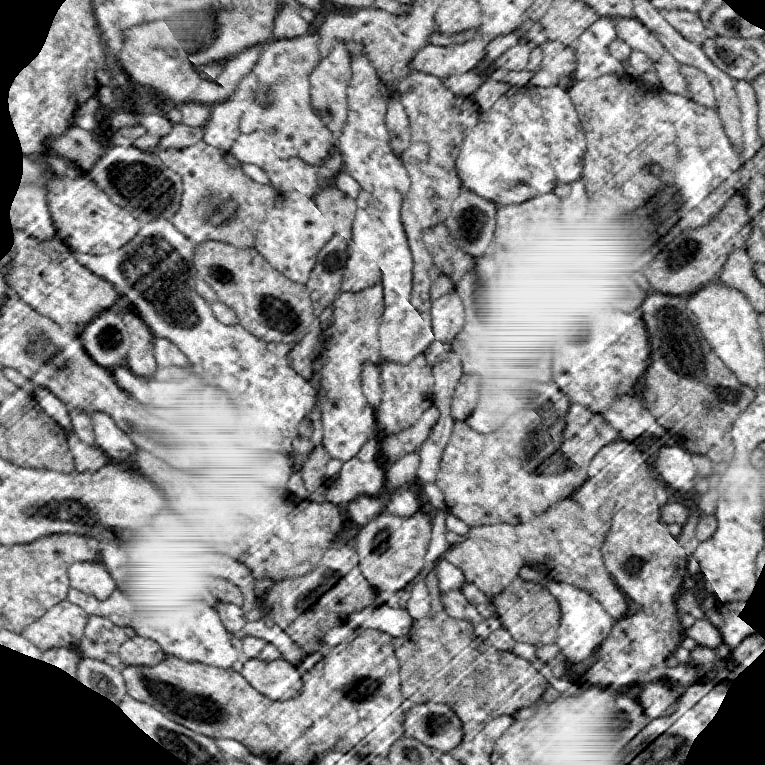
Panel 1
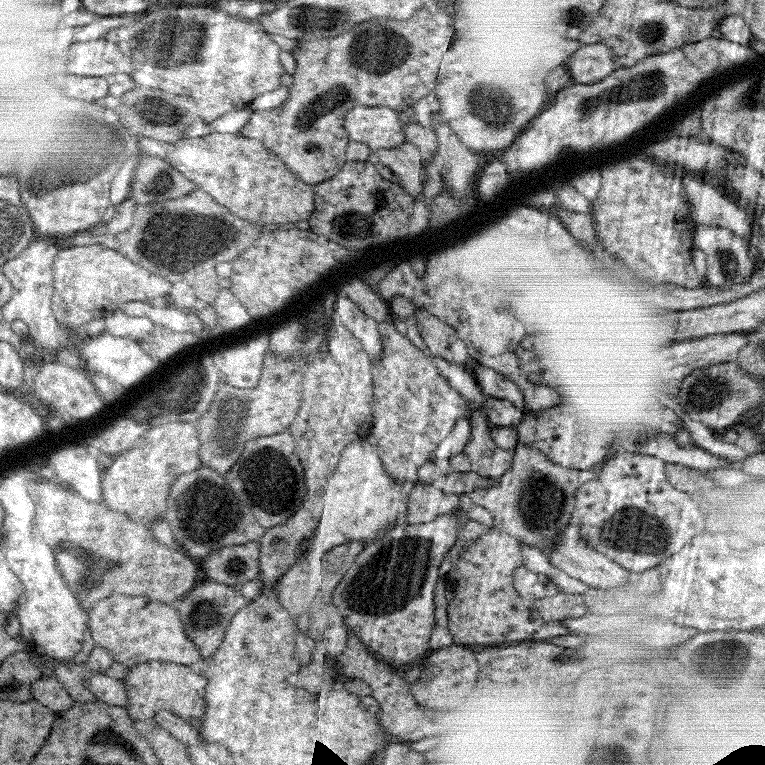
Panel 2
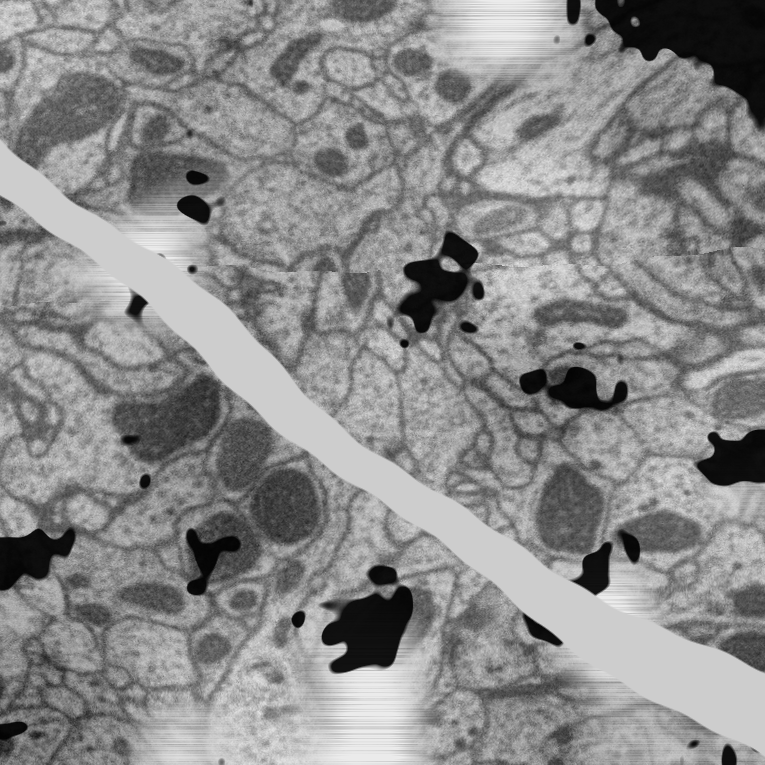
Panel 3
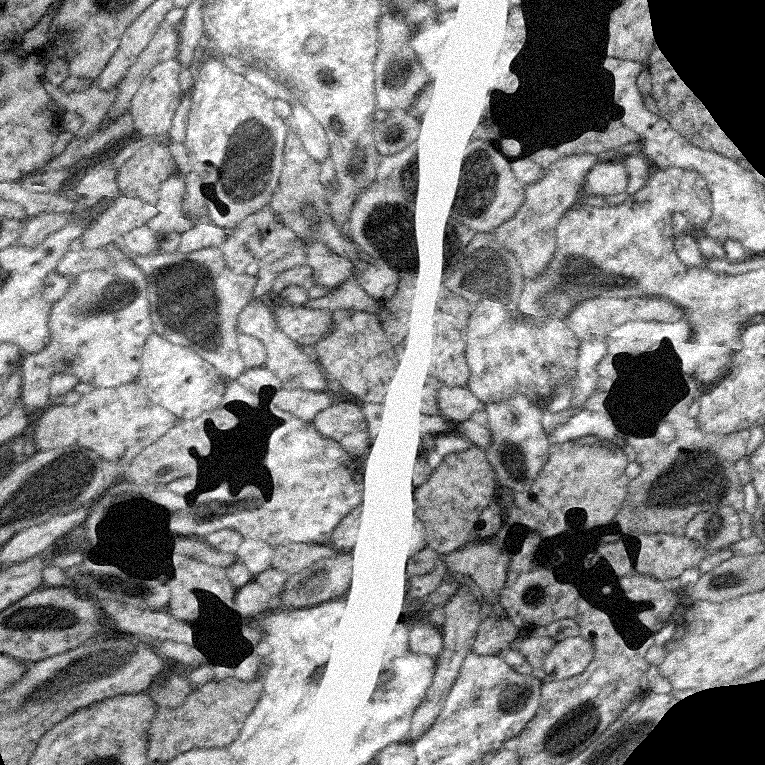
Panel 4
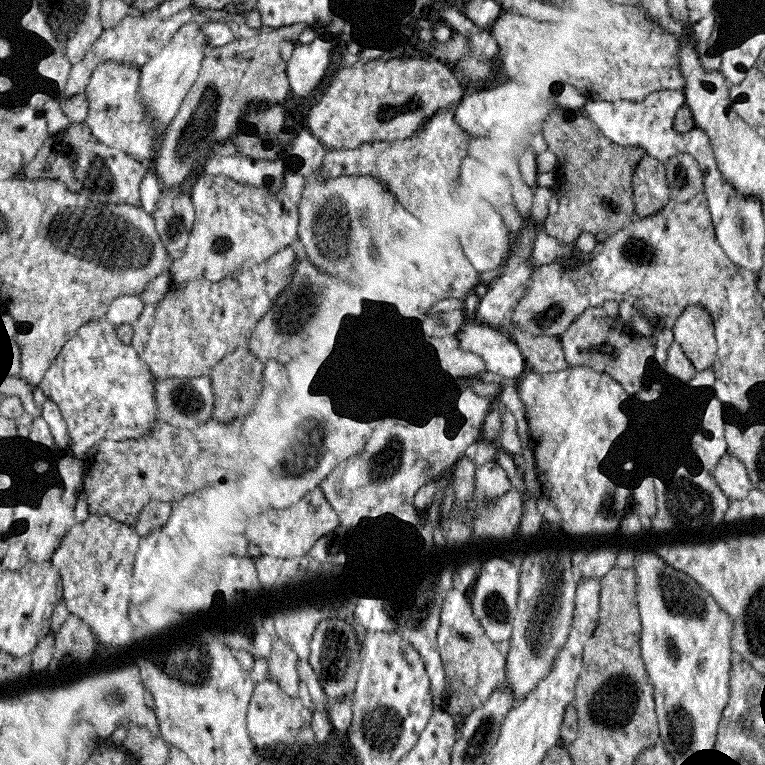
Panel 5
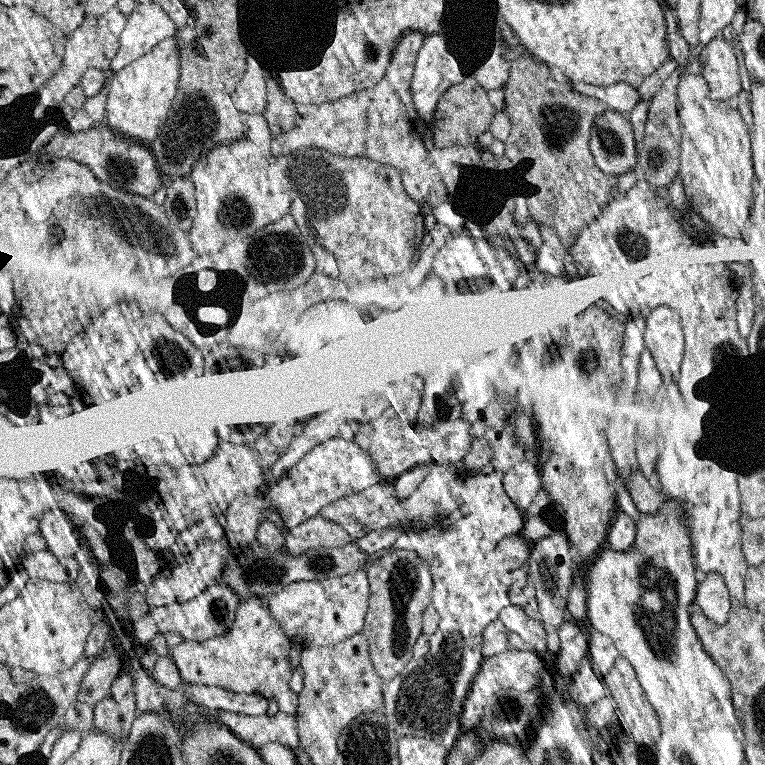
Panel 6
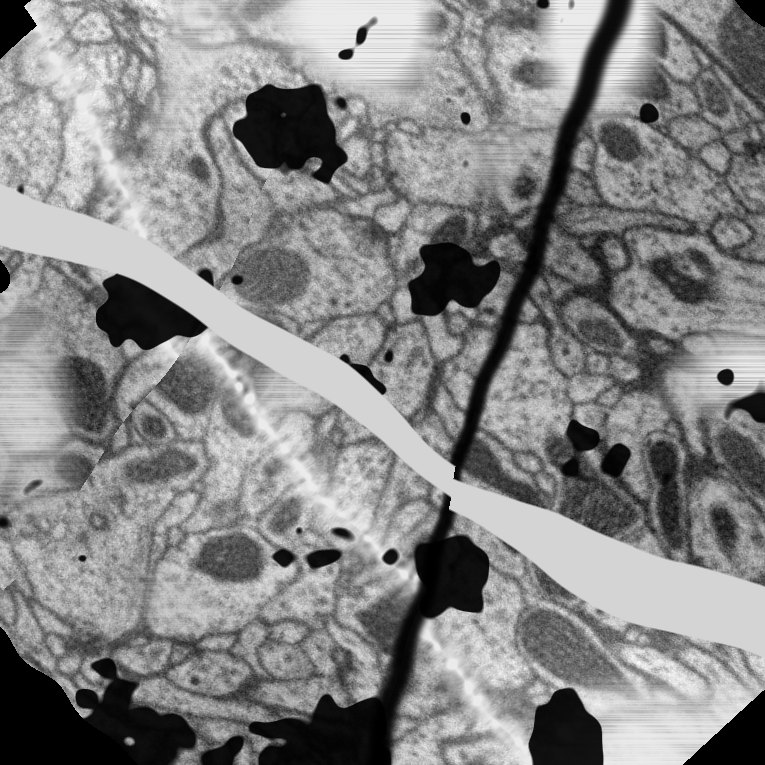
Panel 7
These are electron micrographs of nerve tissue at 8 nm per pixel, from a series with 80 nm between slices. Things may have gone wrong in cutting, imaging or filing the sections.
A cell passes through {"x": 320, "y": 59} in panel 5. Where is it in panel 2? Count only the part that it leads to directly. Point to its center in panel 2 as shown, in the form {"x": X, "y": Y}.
{"x": 72, "y": 462}

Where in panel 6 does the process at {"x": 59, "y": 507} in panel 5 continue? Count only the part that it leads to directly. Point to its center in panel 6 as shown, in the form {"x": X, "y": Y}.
{"x": 60, "y": 538}

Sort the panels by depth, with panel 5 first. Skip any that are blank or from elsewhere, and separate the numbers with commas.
5, 1, 6, 7, 4, 3, 2

